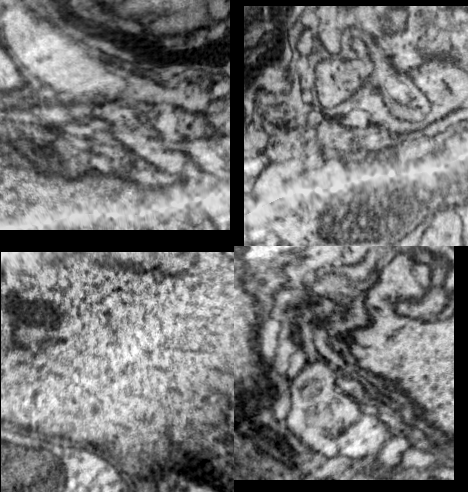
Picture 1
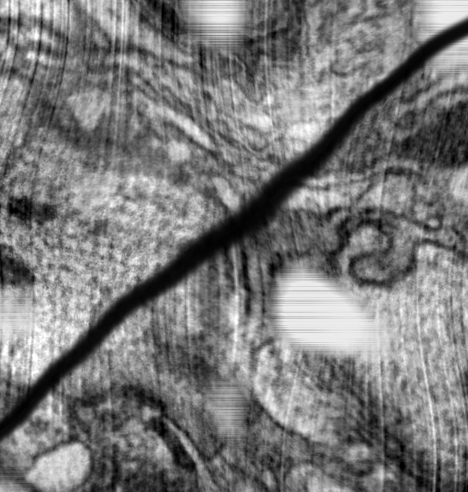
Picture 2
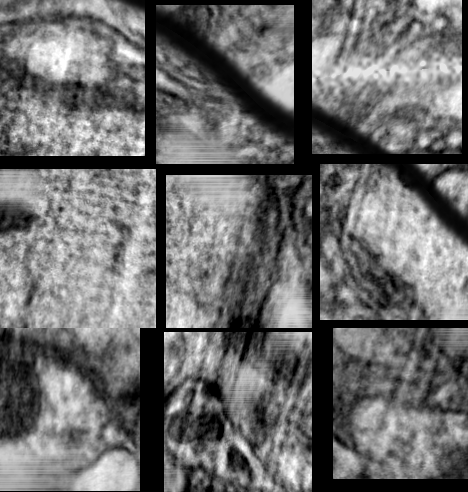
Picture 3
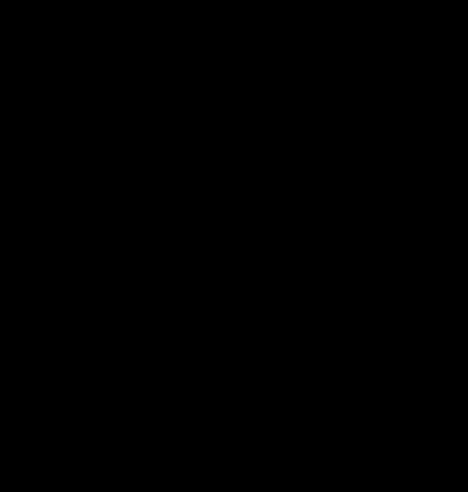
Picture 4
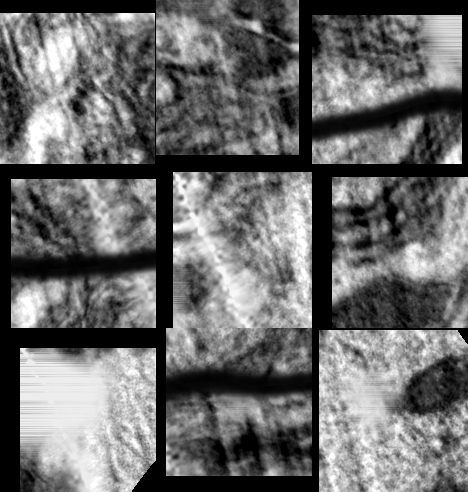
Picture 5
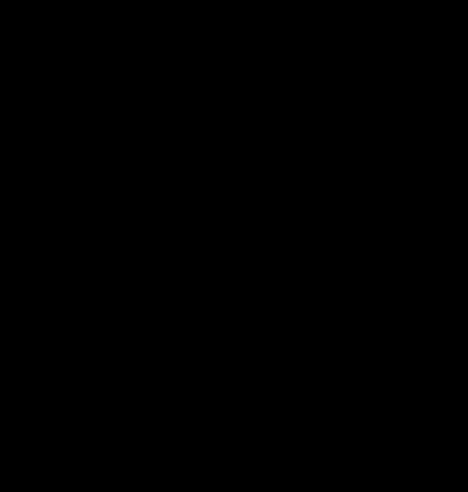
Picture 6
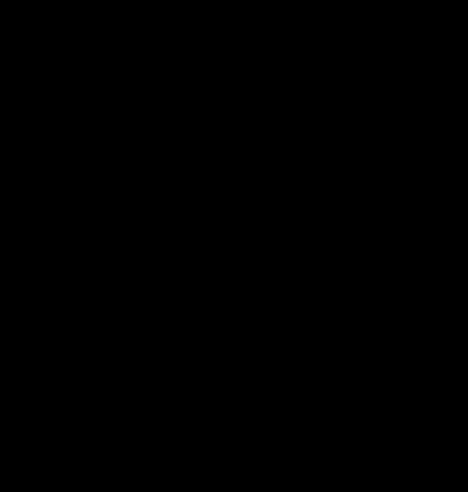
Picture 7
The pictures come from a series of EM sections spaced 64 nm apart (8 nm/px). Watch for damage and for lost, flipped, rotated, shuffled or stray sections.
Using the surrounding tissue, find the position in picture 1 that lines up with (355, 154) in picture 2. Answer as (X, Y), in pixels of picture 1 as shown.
(404, 202)

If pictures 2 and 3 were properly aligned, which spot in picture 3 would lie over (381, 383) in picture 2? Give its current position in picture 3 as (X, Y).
(443, 287)

